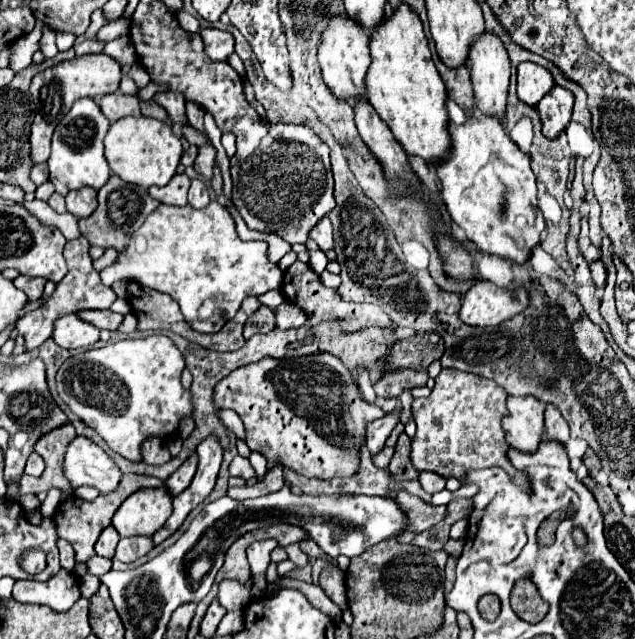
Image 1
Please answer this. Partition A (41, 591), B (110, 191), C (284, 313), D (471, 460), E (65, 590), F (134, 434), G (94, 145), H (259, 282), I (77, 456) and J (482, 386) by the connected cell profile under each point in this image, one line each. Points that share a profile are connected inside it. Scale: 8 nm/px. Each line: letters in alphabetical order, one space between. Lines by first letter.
A E
B
C
D J
F
G
H
I

